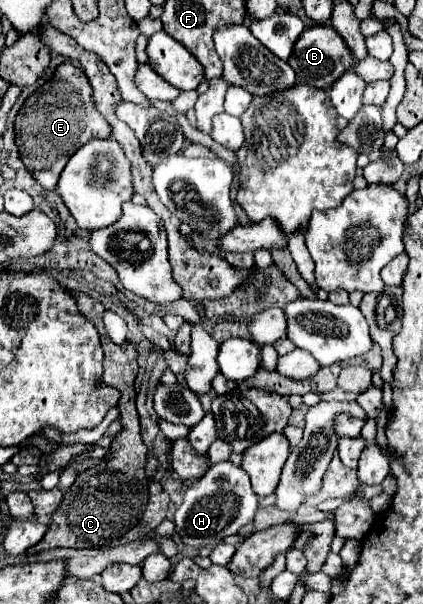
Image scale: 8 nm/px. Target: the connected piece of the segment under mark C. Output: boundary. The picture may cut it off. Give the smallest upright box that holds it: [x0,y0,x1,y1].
[28,329,148,555]

